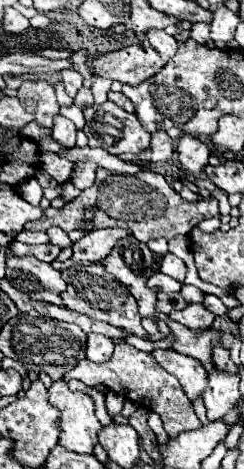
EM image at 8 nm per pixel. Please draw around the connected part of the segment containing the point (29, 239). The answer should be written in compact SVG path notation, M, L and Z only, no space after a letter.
M22 230L16 236L16 240L24 242L24 244L46 244L48 242L48 234L46 232L28 232L28 230Z

